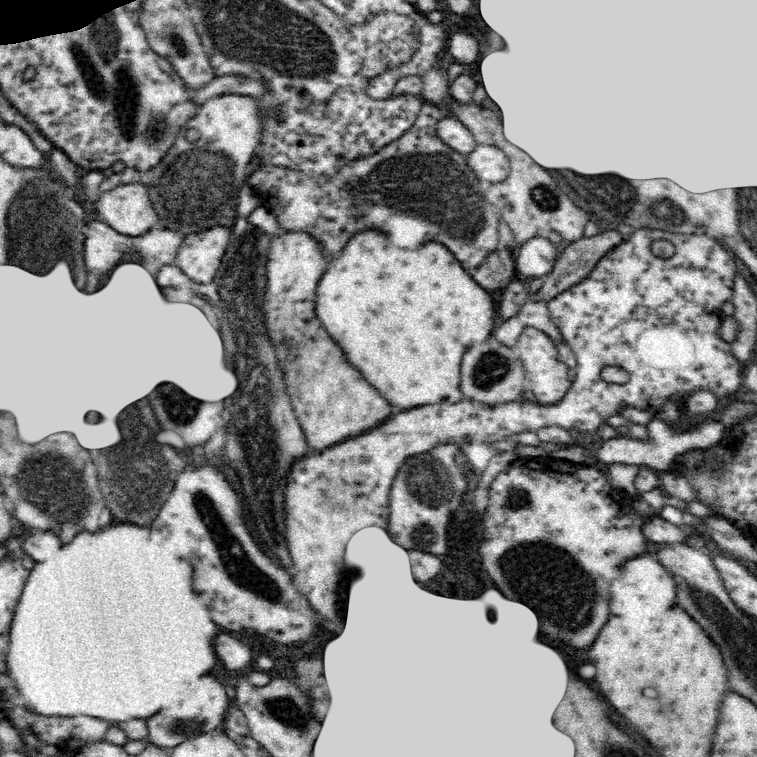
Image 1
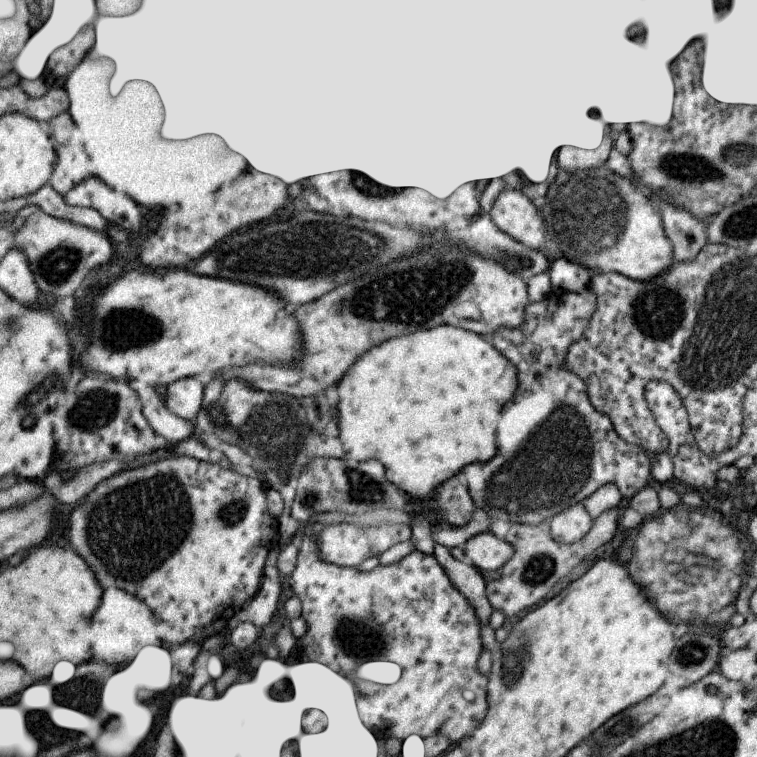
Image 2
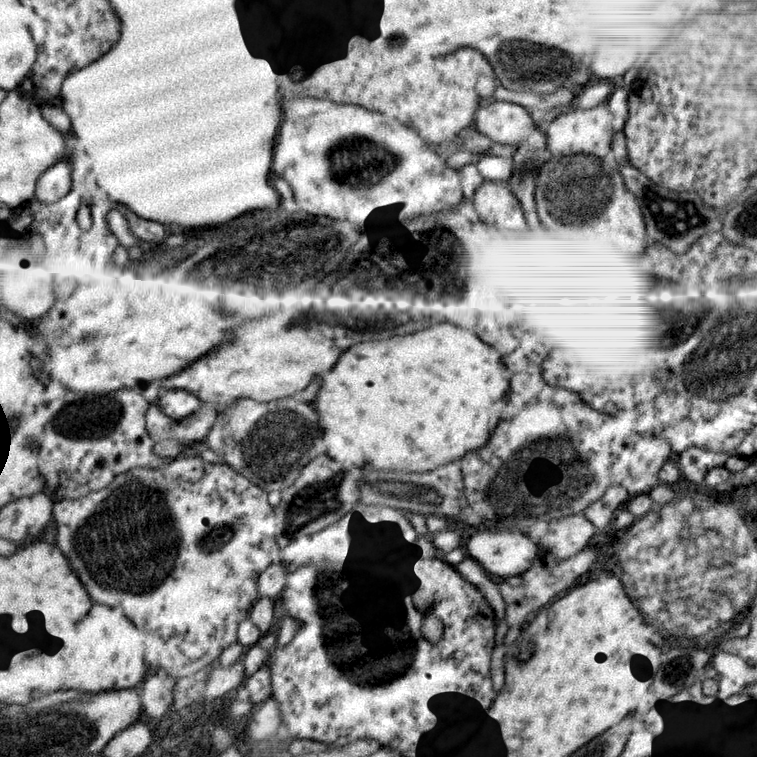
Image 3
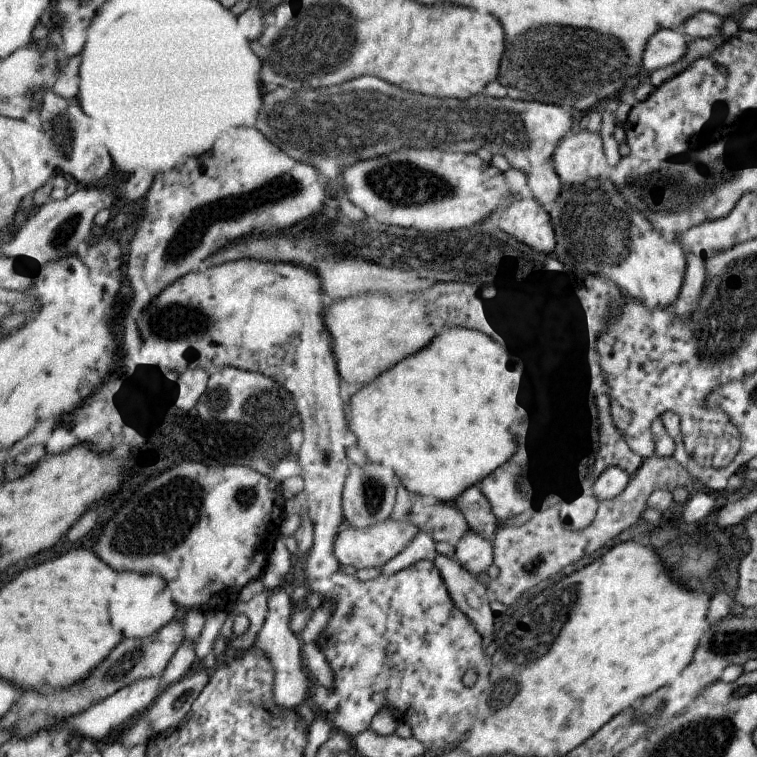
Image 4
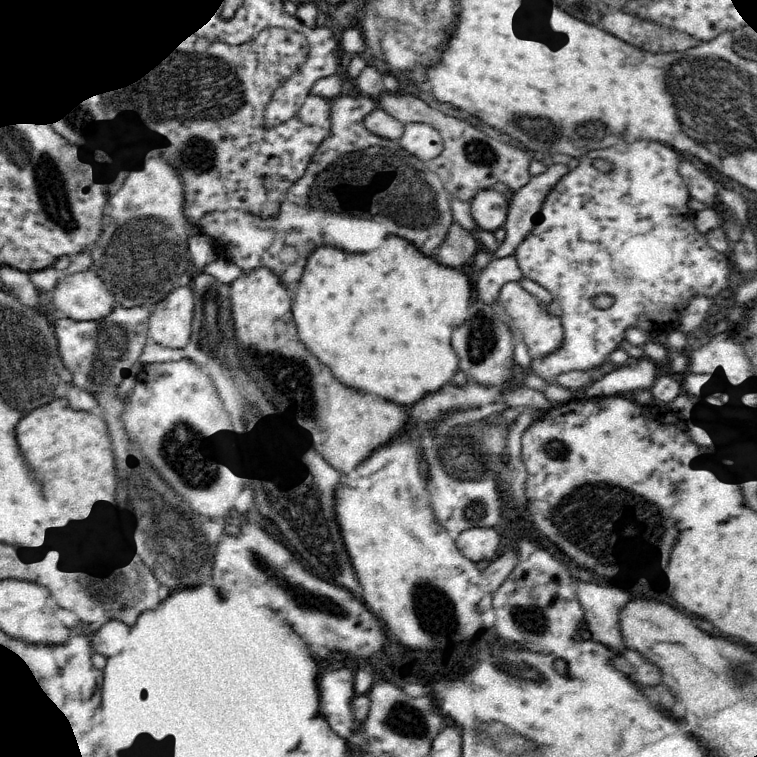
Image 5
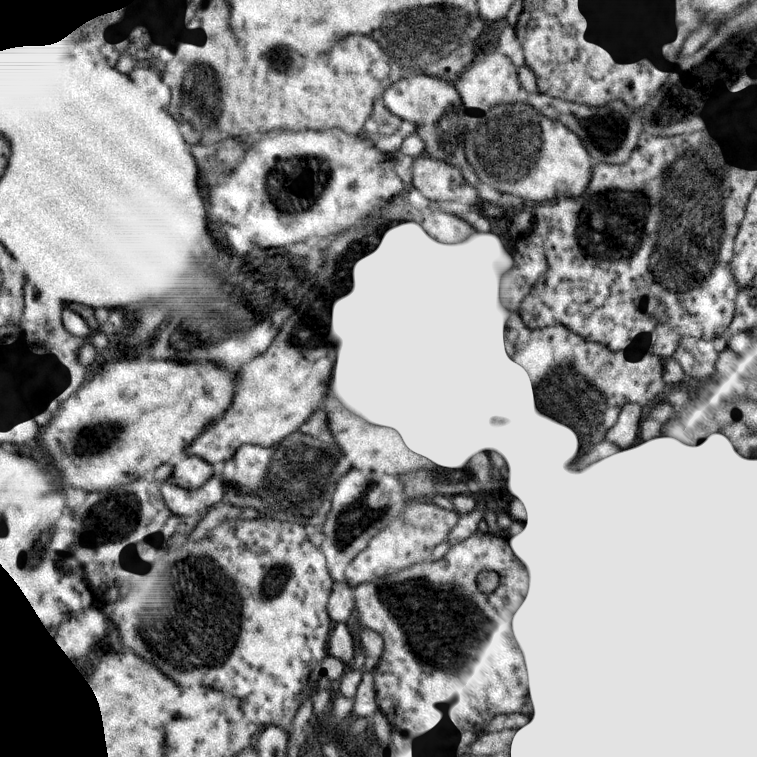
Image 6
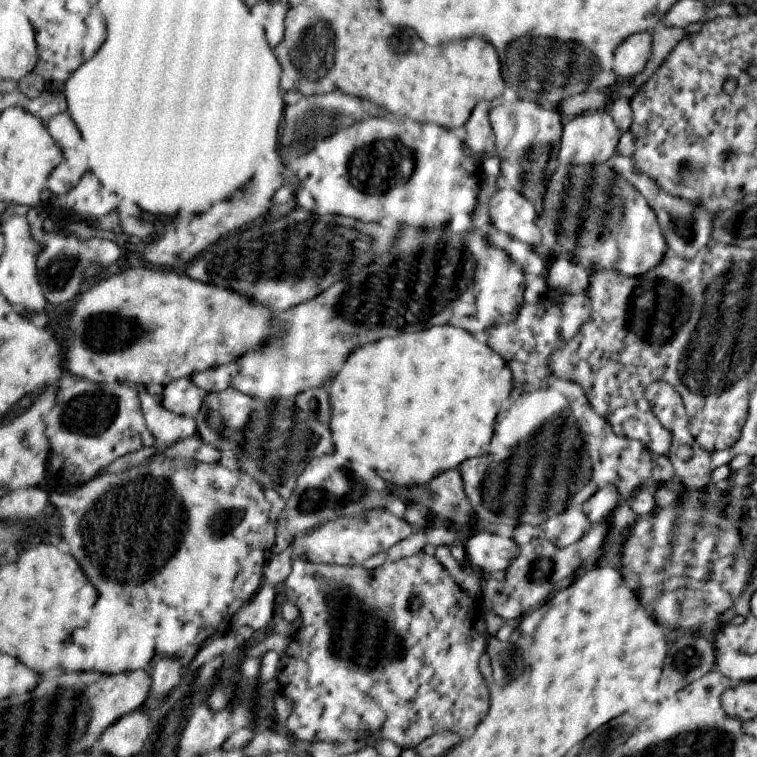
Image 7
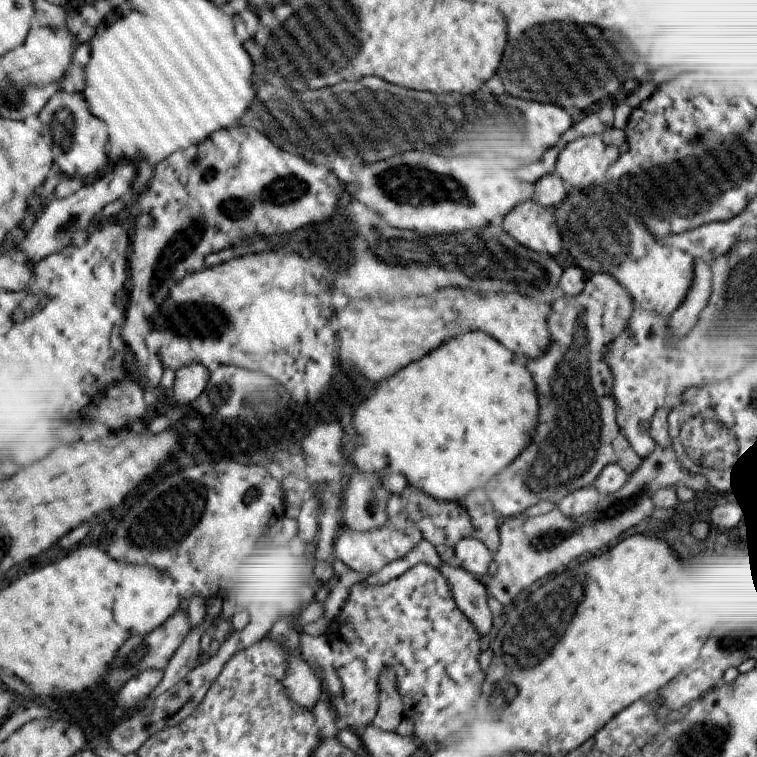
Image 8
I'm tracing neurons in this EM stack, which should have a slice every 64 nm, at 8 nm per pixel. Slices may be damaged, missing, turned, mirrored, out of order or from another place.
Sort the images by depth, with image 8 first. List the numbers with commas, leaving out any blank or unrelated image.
8, 4, 1, 5, 2, 7, 6, 3

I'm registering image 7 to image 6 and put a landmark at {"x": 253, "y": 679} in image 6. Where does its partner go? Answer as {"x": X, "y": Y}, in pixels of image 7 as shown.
{"x": 163, "y": 615}

